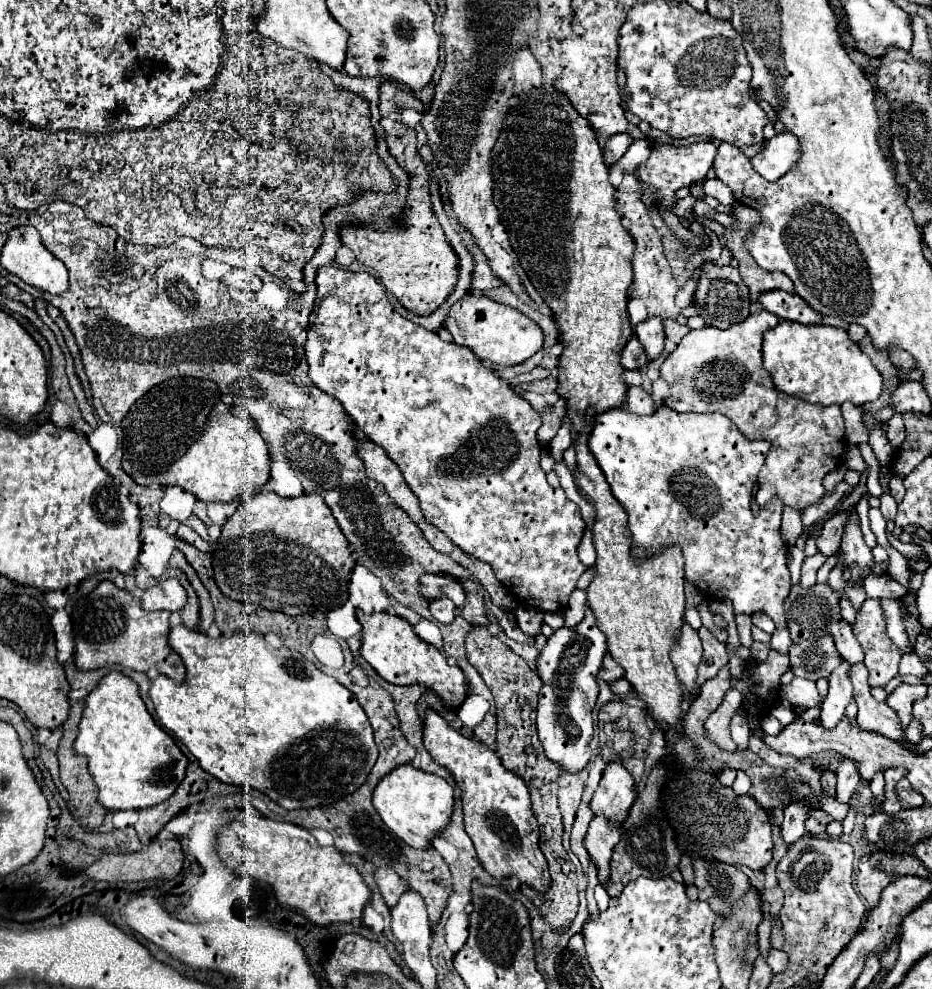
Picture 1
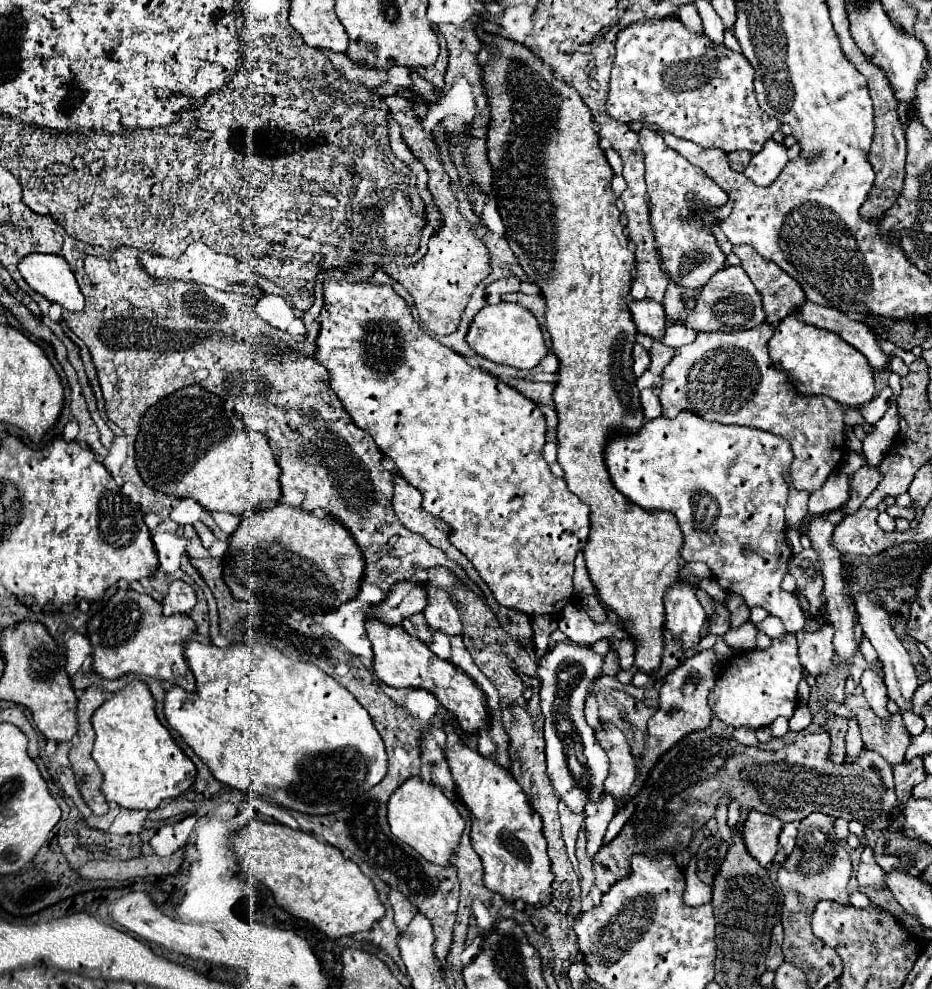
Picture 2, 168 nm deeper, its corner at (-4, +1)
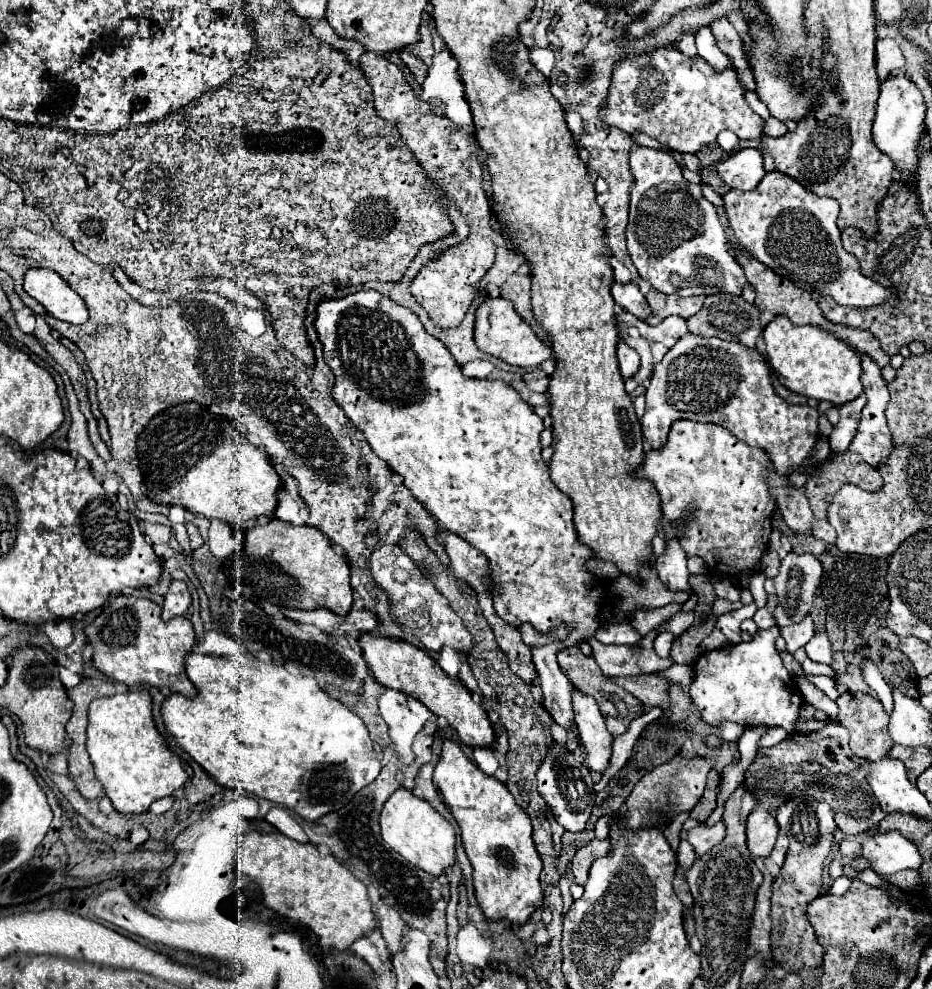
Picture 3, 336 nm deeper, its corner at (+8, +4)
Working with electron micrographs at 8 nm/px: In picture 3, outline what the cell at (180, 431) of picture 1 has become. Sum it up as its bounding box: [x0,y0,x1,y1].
[137,402,281,526]

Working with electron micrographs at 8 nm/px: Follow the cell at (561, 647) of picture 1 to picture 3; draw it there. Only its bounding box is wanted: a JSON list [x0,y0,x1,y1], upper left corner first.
[535,742,595,832]

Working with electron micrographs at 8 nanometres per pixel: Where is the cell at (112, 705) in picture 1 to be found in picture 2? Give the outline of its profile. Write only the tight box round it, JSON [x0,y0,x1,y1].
[91,679,197,811]

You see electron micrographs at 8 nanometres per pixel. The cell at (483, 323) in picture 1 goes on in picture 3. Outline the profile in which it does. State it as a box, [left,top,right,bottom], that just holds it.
[475,298,553,368]

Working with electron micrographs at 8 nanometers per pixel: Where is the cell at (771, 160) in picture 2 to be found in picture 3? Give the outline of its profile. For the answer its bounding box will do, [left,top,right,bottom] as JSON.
[717,148,765,190]

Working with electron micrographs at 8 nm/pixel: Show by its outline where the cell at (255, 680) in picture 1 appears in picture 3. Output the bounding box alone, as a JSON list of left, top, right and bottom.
[161,652,381,822]

